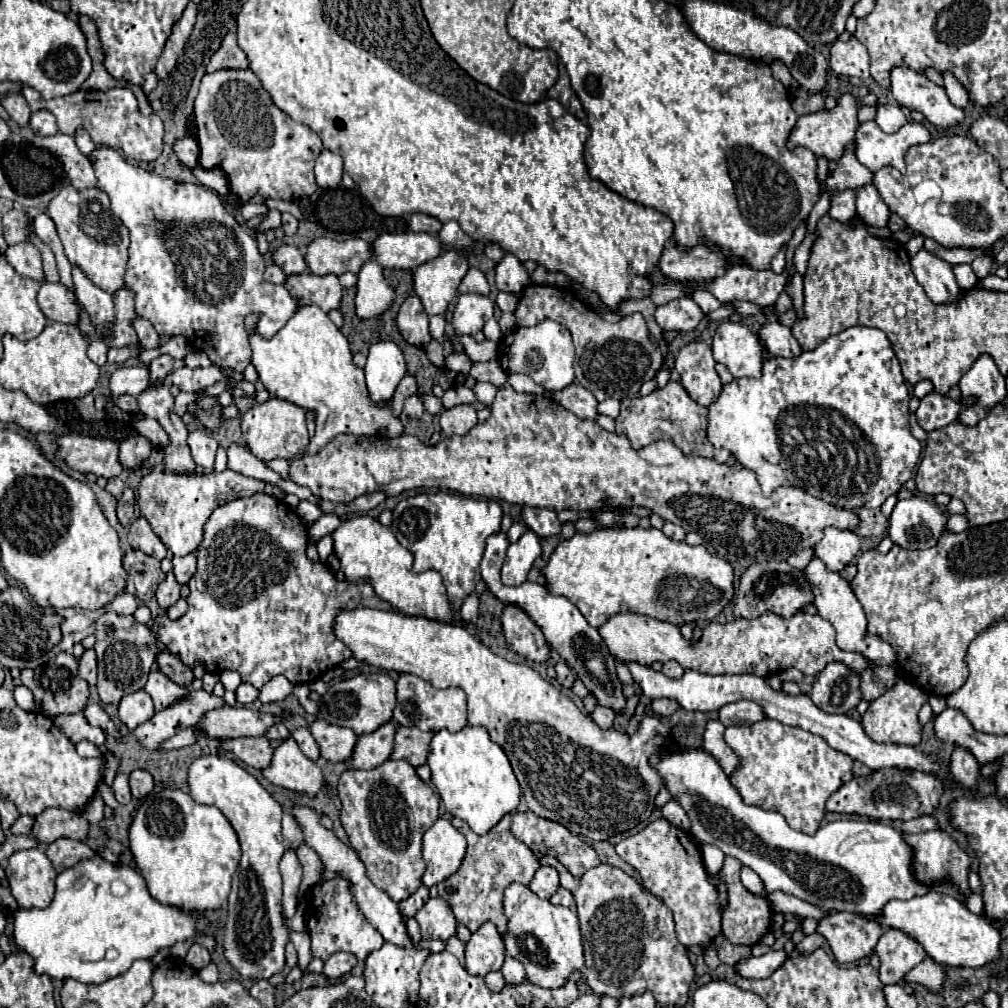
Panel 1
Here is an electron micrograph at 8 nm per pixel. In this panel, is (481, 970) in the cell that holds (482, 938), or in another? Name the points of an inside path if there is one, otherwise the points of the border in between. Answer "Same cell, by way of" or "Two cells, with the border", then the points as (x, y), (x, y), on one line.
Same cell, by way of (475, 952)

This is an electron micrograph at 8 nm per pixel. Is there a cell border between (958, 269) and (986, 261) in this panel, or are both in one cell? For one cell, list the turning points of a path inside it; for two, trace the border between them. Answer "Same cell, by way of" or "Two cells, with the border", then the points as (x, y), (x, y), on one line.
Two cells, with the border (971, 264), (972, 270), (974, 271), (976, 278), (978, 278), (980, 282)

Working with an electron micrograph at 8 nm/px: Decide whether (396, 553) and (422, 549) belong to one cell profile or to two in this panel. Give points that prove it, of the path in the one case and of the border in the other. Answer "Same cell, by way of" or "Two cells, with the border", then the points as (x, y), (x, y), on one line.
Two cells, with the border (389, 526), (396, 540), (412, 553), (413, 571), (420, 573), (434, 569), (436, 572), (439, 572), (445, 588), (445, 595), (448, 598)

